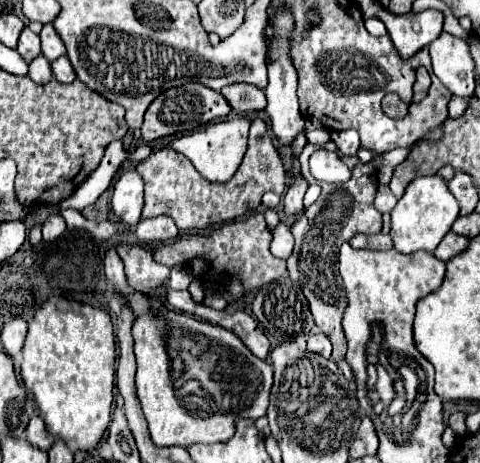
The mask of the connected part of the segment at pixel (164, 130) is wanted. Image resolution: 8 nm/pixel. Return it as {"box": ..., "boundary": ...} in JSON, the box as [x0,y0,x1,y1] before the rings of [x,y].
{"box":[141,83,231,141],"boundary":[[[187,83],[187,85],[181,85],[179,89],[167,89],[167,93],[163,93],[163,97],[157,97],[149,105],[149,109],[145,113],[145,121],[141,125],[141,133],[143,133],[145,141],[153,141],[153,139],[159,139],[165,135],[193,131],[199,125],[225,117],[229,113],[231,113],[231,105],[227,105],[227,99],[221,93],[215,93],[215,89],[211,91],[205,85]]]}

